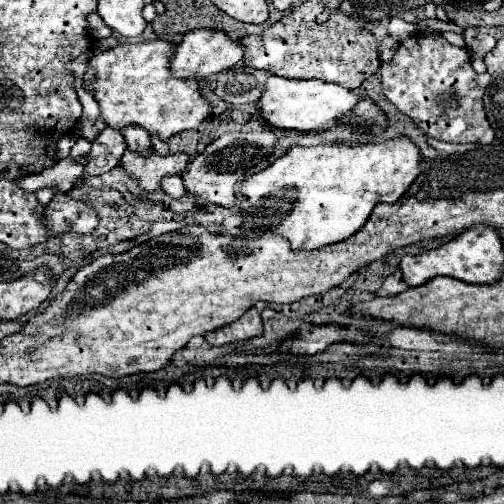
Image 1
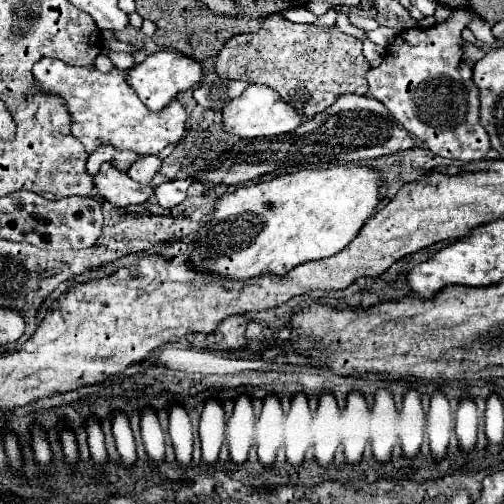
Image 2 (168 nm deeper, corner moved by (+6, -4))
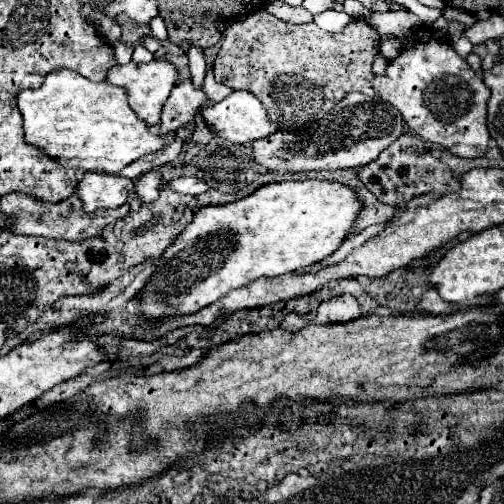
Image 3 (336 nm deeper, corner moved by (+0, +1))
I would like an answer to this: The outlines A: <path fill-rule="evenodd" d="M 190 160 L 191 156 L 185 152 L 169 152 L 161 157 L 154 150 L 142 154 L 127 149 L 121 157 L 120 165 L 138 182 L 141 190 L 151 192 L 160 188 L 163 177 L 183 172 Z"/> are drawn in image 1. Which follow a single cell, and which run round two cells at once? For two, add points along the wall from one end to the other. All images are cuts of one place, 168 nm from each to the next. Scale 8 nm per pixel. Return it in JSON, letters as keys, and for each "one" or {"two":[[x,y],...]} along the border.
{"A":"one"}

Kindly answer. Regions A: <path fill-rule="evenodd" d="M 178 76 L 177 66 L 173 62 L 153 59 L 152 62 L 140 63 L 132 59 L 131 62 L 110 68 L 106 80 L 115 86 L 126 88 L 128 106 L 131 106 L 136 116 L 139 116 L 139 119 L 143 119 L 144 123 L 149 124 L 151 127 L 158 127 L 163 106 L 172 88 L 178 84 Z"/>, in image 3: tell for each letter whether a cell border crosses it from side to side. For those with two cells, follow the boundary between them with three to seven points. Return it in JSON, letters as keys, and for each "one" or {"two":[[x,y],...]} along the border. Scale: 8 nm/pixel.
{"A":"one"}

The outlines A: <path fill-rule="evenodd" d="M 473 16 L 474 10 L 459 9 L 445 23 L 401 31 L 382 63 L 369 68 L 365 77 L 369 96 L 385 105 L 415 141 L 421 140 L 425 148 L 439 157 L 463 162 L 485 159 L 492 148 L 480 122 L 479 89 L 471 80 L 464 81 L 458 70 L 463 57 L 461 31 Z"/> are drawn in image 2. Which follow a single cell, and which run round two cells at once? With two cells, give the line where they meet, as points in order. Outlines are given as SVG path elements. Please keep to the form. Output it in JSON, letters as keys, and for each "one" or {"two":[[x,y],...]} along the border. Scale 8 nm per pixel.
{"A":"one"}

